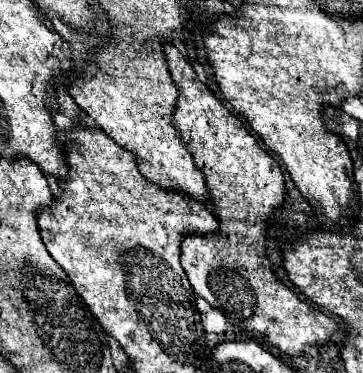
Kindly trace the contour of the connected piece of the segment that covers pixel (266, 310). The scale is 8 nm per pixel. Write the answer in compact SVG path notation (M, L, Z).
M165 43L163 53L171 79L179 91L171 123L177 129L181 141L187 145L187 151L193 155L197 169L205 175L205 185L209 189L213 205L211 211L215 219L219 219L221 227L217 229L217 233L211 235L187 235L181 243L181 267L185 269L193 291L201 295L211 307L219 309L229 319L229 323L233 323L239 329L251 329L263 333L265 337L271 339L271 345L279 347L289 355L301 355L307 345L327 343L337 329L335 321L317 311L313 305L301 301L297 293L285 287L275 277L271 263L265 255L265 237L263 237L263 233L267 231L265 219L269 219L271 213L285 201L285 183L277 159L271 157L265 149L261 149L255 137L247 131L247 127L211 93L207 85L203 85L197 79L193 67L187 63L187 59L181 55L177 47Z

